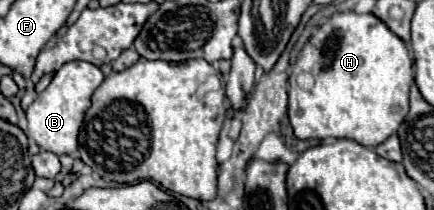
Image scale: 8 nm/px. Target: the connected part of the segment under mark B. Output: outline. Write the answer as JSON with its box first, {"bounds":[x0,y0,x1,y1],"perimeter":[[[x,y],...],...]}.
{"bounds":[26,62,104,154],"perimeter":[[[68,62],[64,64],[50,86],[38,94],[38,98],[26,110],[28,118],[28,136],[36,140],[42,150],[54,154],[74,154],[78,148],[78,130],[84,120],[86,110],[90,108],[92,92],[102,84],[104,74],[96,64],[90,62]]]}

